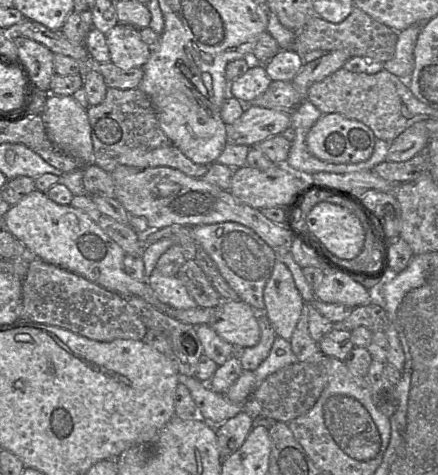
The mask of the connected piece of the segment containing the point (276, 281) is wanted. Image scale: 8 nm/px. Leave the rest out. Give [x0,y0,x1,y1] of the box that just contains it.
[264,261,304,340]

